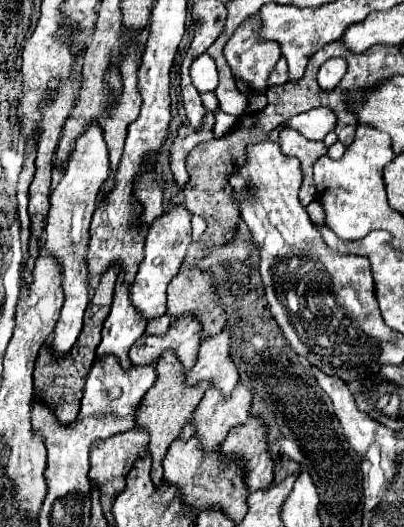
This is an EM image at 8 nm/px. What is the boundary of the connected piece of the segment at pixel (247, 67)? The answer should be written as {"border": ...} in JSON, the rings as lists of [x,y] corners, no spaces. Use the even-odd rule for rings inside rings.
{"border":[[[249,16],[225,44],[225,60],[233,74],[243,78],[249,86],[265,90],[267,78],[281,58],[281,46],[259,38],[261,18]]]}

